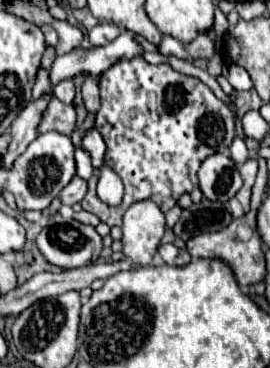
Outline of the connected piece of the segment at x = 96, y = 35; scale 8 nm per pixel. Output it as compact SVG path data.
M100 22L100 24L96 24L96 26L90 30L88 38L90 38L92 46L104 46L104 44L112 42L118 34L120 34L120 30L118 30L114 24L110 24L110 22Z

